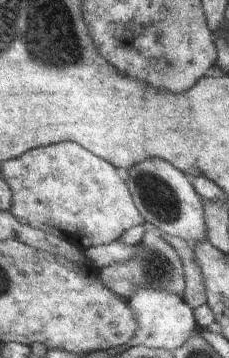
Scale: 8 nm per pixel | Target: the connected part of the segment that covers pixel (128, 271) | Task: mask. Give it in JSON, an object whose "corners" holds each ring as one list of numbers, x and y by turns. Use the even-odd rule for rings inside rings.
{"corners":[[146,230,139,243,134,246,133,257,125,263,112,263,97,269,98,276,112,292,120,298,128,298,139,288,155,288,159,291,179,296,184,299,186,292,186,273,180,255,167,240,155,230]]}

